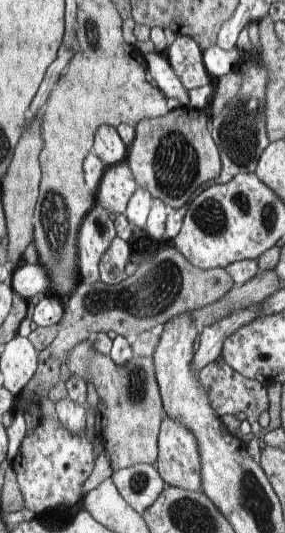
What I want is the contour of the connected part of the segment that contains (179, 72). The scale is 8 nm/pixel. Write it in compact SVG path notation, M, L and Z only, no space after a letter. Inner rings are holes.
M177 36L164 56L187 91L211 85L209 73L203 65L203 53L191 37Z

